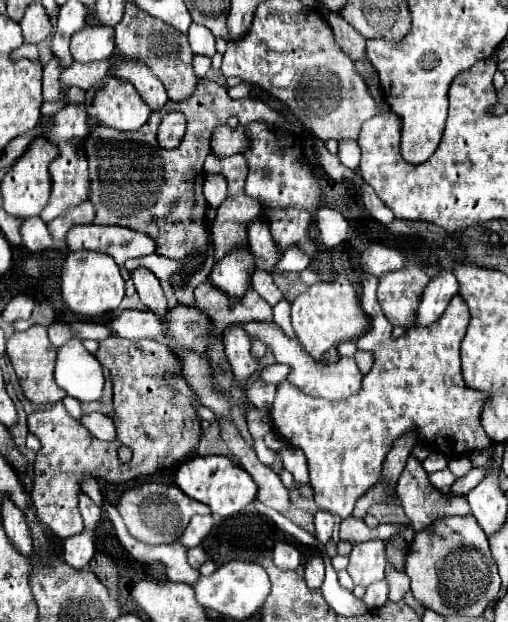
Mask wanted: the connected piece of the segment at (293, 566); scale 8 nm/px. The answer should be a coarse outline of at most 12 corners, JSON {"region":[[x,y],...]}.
{"region":[[293,544],[273,548],[273,564],[281,570],[297,570],[301,554]]}

